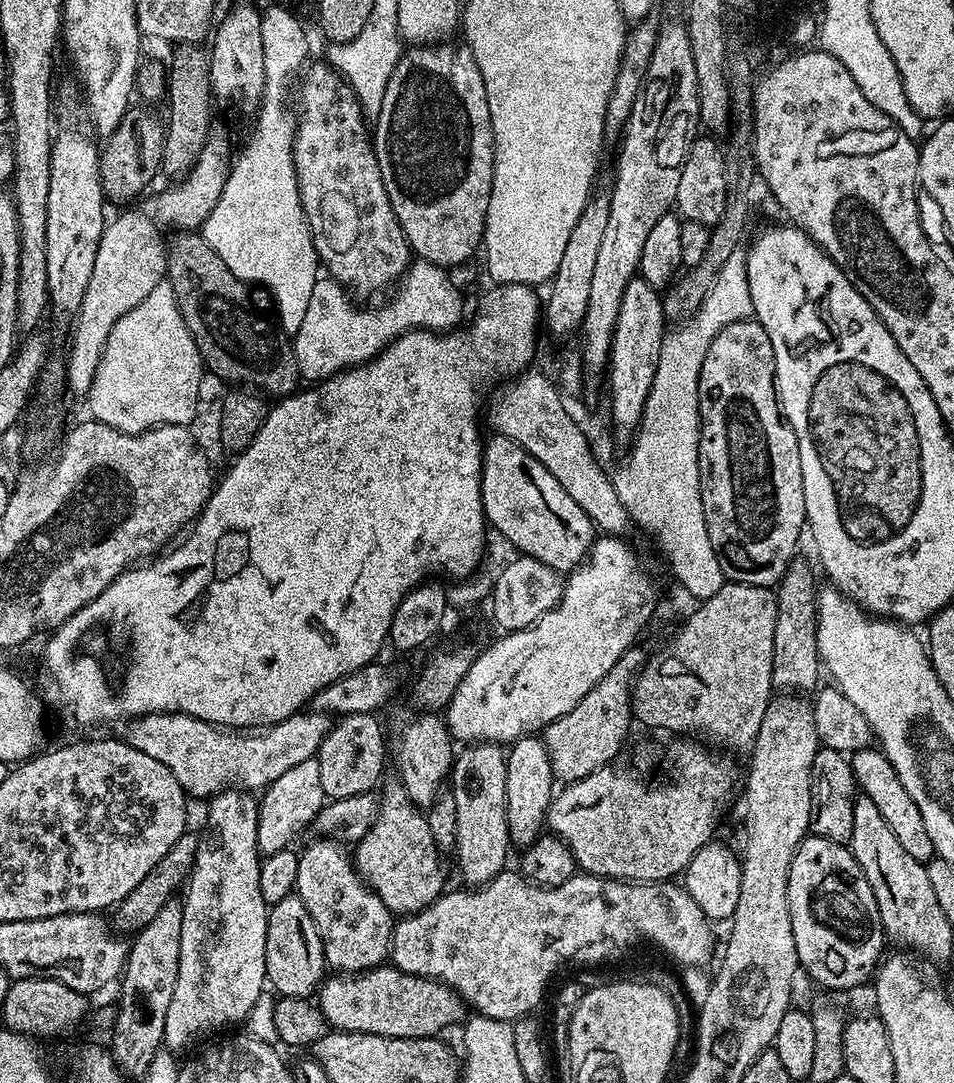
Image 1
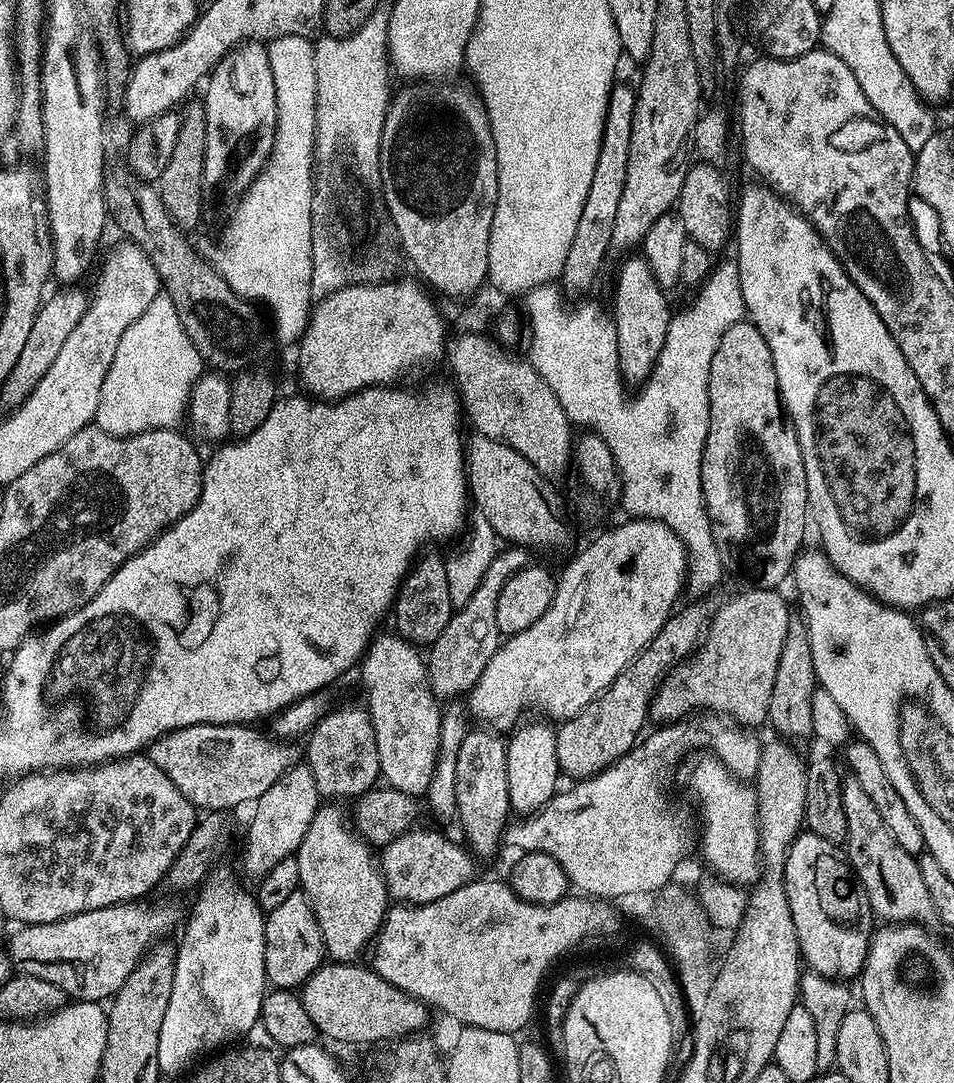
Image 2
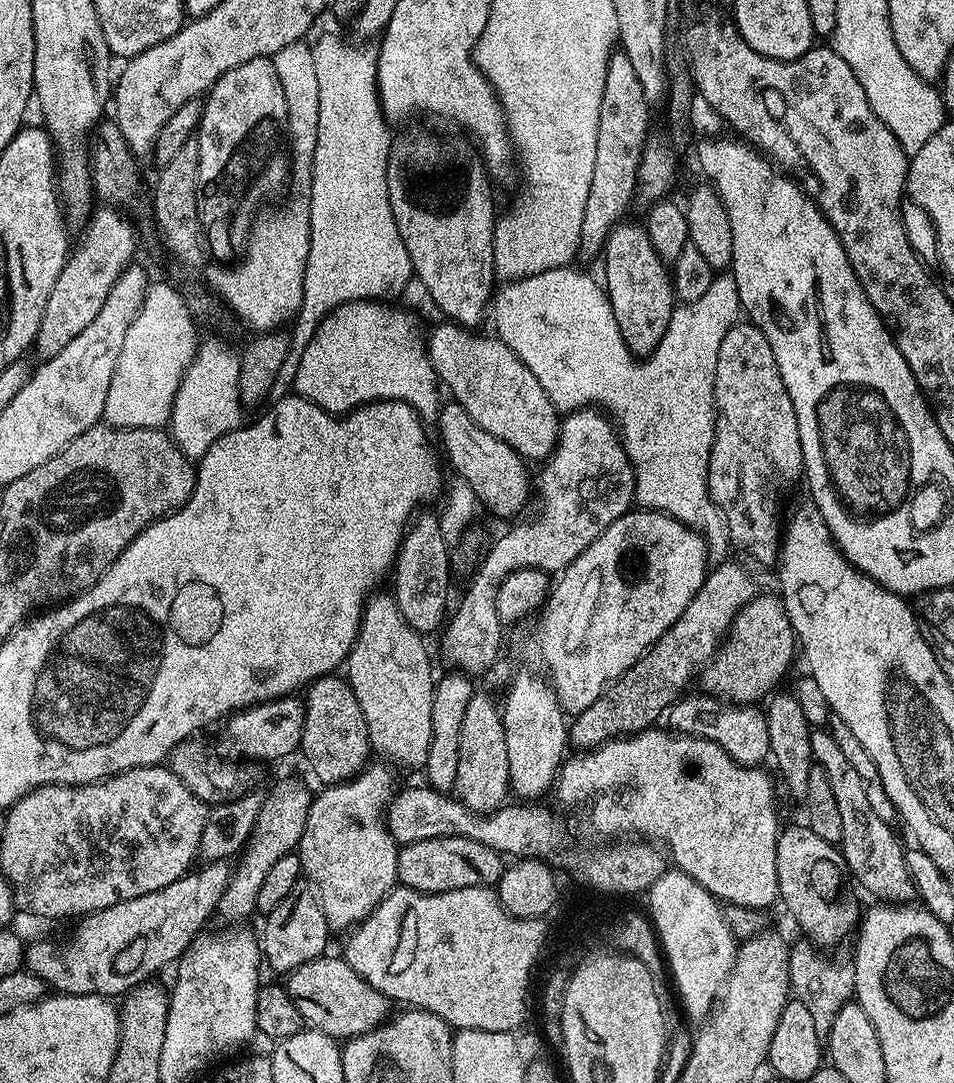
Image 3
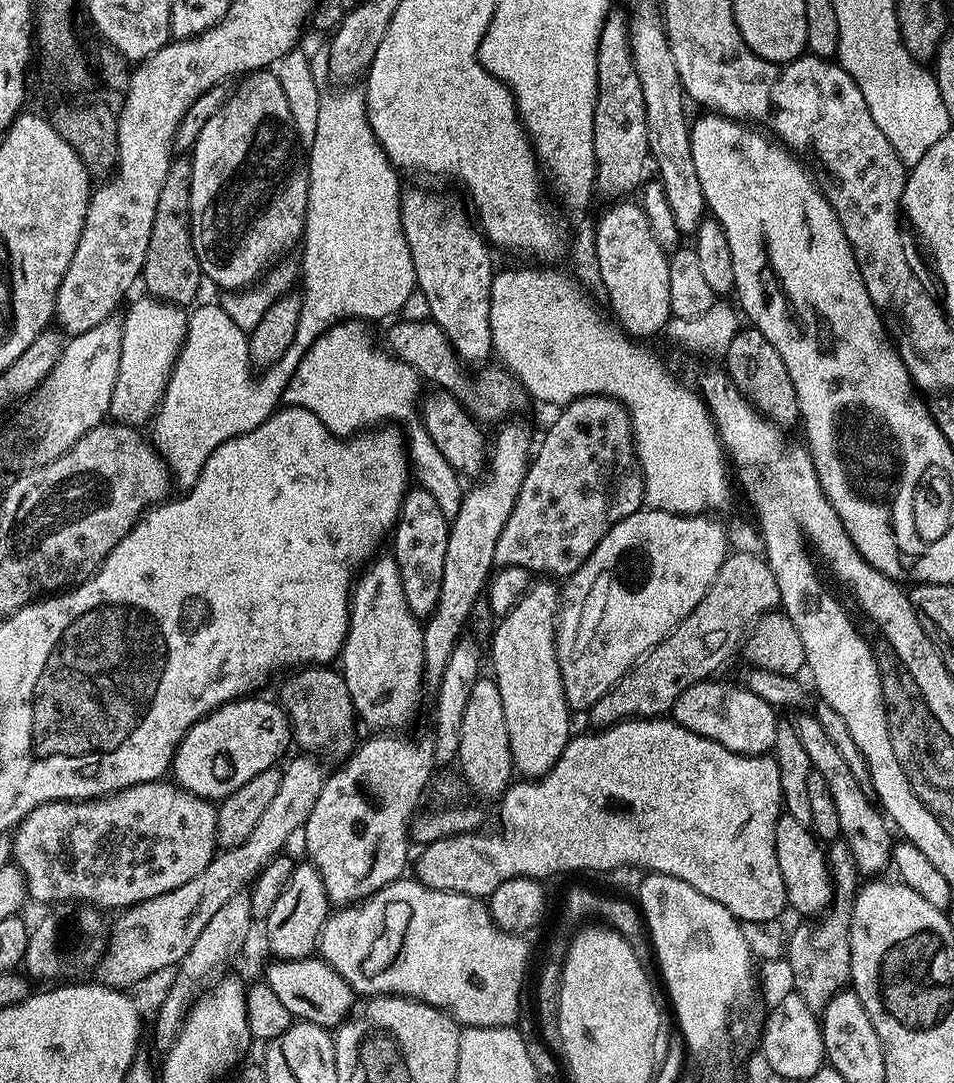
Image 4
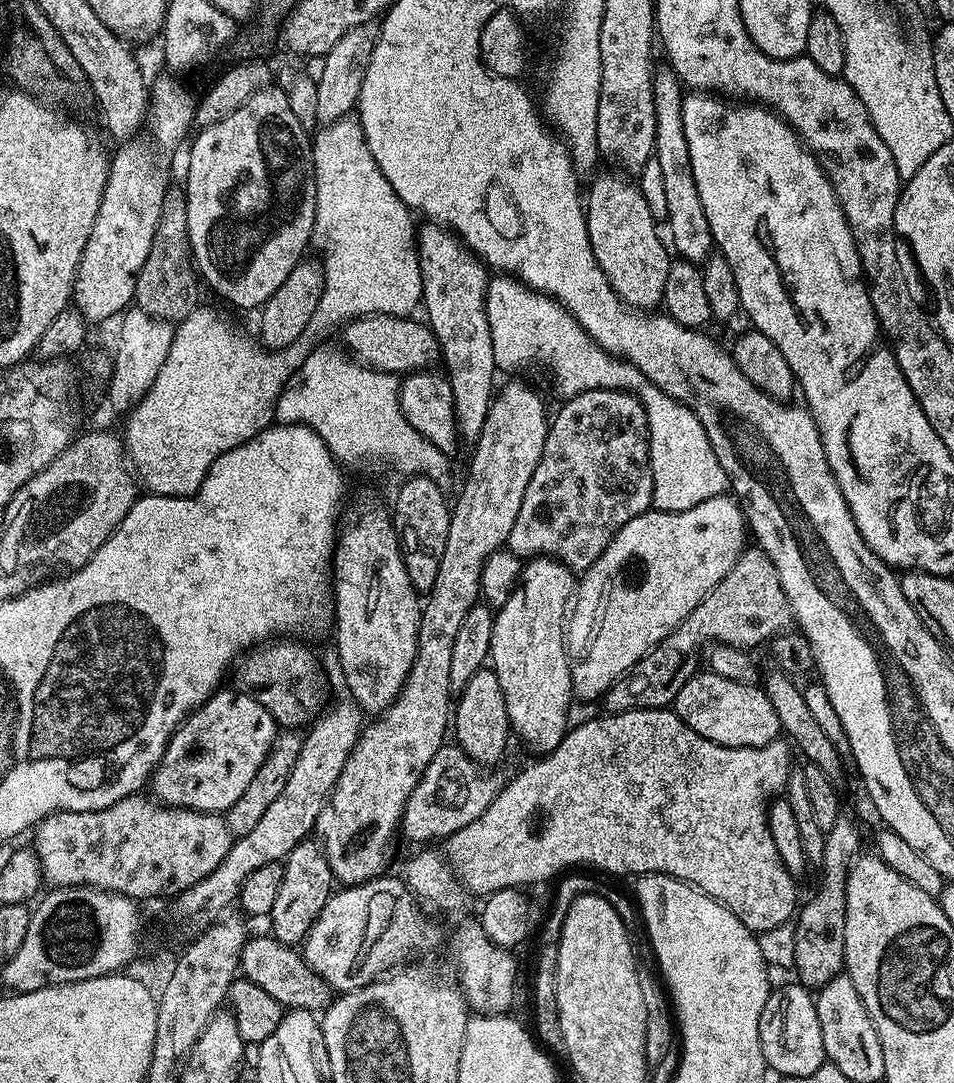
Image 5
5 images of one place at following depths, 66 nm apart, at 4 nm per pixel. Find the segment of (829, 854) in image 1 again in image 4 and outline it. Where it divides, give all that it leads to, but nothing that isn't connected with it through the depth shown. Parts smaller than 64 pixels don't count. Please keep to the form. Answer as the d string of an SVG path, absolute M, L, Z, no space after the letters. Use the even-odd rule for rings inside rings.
M781 814L774 830L778 870L782 870L789 905L805 912L804 916L808 918L823 913L832 902L832 877L829 874L828 857L825 849L820 849L819 846L821 847L818 837L809 825L797 822L793 816Z

